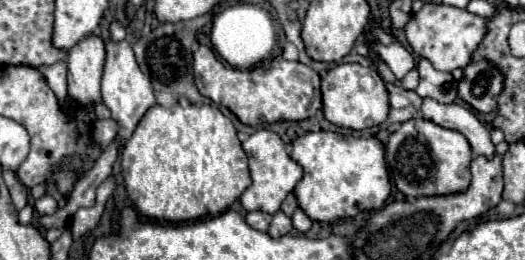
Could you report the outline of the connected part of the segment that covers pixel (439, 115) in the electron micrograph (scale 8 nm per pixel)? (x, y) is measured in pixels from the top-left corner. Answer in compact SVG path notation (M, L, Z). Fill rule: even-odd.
M424 99L420 113L424 119L428 119L440 127L460 131L468 139L474 157L476 155L486 155L486 157L494 155L494 145L490 141L488 129L480 123L480 119L472 111L464 109L462 105L456 105L456 103L442 105L434 99Z

